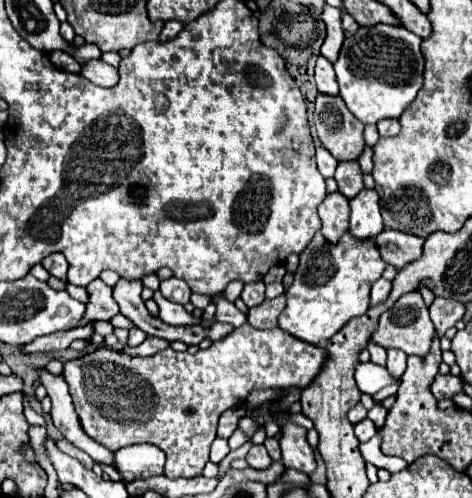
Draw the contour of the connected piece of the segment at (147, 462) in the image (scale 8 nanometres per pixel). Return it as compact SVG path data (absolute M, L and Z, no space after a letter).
M153 444L125 446L115 450L113 456L113 468L121 474L125 482L163 474L163 464L165 464L165 454L161 448Z

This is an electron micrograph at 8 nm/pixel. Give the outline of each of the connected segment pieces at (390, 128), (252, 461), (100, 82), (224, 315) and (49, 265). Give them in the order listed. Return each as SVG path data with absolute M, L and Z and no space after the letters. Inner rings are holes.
M381 120L377 122L379 134L381 136L395 136L399 132L399 122L397 120Z
M253 444L245 460L249 462L251 468L257 468L257 470L263 470L265 466L271 464L271 458L269 458L269 454L267 454L267 450L265 450L263 444Z
M103 60L85 62L85 64L81 66L81 74L83 74L87 80L91 80L93 84L97 84L97 86L107 86L107 88L109 88L109 86L115 86L115 84L117 84L117 78L119 78L117 68L105 64Z
M219 300L215 320L217 320L217 322L233 324L235 328L239 328L239 326L243 326L243 324L247 322L247 316L245 316L243 312L239 312L235 304L225 302L225 300Z
M59 252L49 254L47 258L43 258L41 264L45 266L45 270L47 270L51 276L61 278L61 280L67 278L67 270L69 270L69 266L67 266L67 260L65 260L63 254L59 254Z

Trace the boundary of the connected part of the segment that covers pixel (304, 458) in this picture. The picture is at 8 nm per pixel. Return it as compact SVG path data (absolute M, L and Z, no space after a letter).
M285 424L281 426L283 436L279 438L281 442L281 452L283 452L283 464L287 468L295 468L305 474L313 474L317 464L313 456L313 448L309 446L305 434L307 430L297 426L297 424Z

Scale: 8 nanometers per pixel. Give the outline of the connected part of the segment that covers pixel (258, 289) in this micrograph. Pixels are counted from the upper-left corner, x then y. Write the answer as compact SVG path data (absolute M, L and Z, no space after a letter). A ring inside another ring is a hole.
M257 282L257 284L247 284L241 292L241 300L245 302L249 308L261 304L265 300L265 284Z

